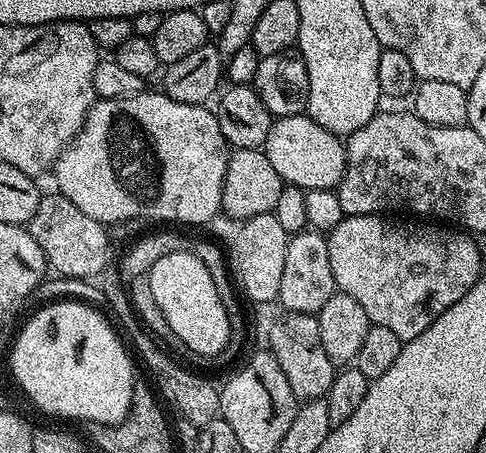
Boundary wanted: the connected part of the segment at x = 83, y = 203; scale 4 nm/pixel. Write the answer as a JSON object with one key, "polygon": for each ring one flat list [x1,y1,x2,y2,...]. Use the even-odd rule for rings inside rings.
{"polygon":[[146,91,131,99,98,99,75,139,57,157,52,176,57,176,56,192,63,194,83,215,113,227,116,221,150,217,153,221,182,221,185,225,205,225,222,212,223,183,231,147,219,131,217,114,205,105,175,103,164,91]]}

